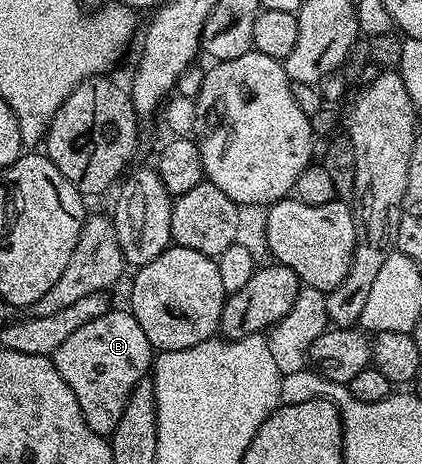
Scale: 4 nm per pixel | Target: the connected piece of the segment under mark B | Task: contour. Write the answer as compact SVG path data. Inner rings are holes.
M111 309L104 317L96 317L96 321L88 321L88 325L80 325L60 349L52 356L60 377L76 393L76 401L80 401L80 413L84 413L84 421L88 421L88 429L97 435L111 436L116 425L120 425L120 417L124 414L124 405L128 405L128 397L132 389L141 379L147 378L156 352L151 347L148 337L144 337L144 329L140 329L140 321L131 315L129 310Z

